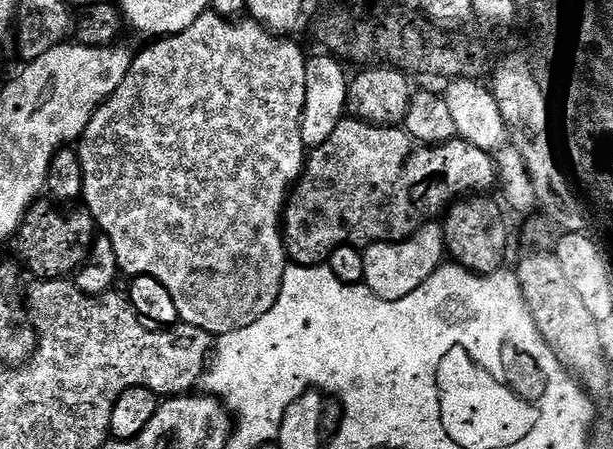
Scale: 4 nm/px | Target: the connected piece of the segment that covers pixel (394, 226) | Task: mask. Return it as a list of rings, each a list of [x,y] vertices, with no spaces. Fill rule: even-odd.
[[[344,117],[337,129],[333,129],[329,141],[306,156],[303,173],[289,192],[281,220],[287,258],[300,267],[313,267],[330,260],[333,249],[346,243],[360,249],[372,243],[400,243],[427,223],[438,220],[452,203],[476,193],[490,192],[487,190],[499,182],[496,156],[477,149],[469,141],[456,137],[448,143],[416,143],[402,126],[378,127],[376,123]]]

